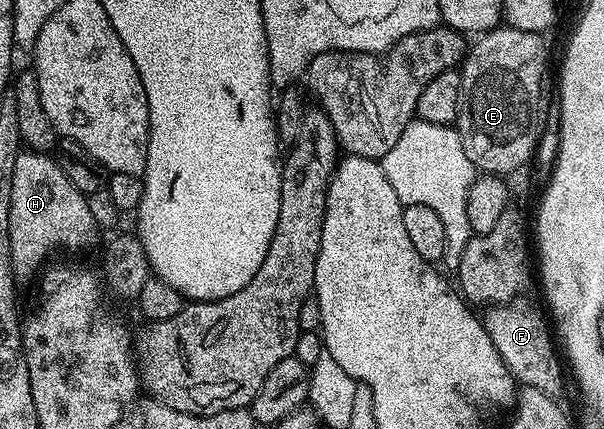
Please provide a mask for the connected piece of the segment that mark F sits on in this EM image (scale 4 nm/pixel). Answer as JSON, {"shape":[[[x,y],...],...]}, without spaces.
{"shape":[[[512,301],[506,305],[495,305],[485,315],[485,333],[491,343],[501,353],[505,365],[523,387],[536,387],[546,395],[558,396],[563,387],[563,371],[559,368],[559,359],[555,356],[557,343],[551,340],[552,332],[549,323],[542,319],[535,311],[522,307],[522,302]]]}

